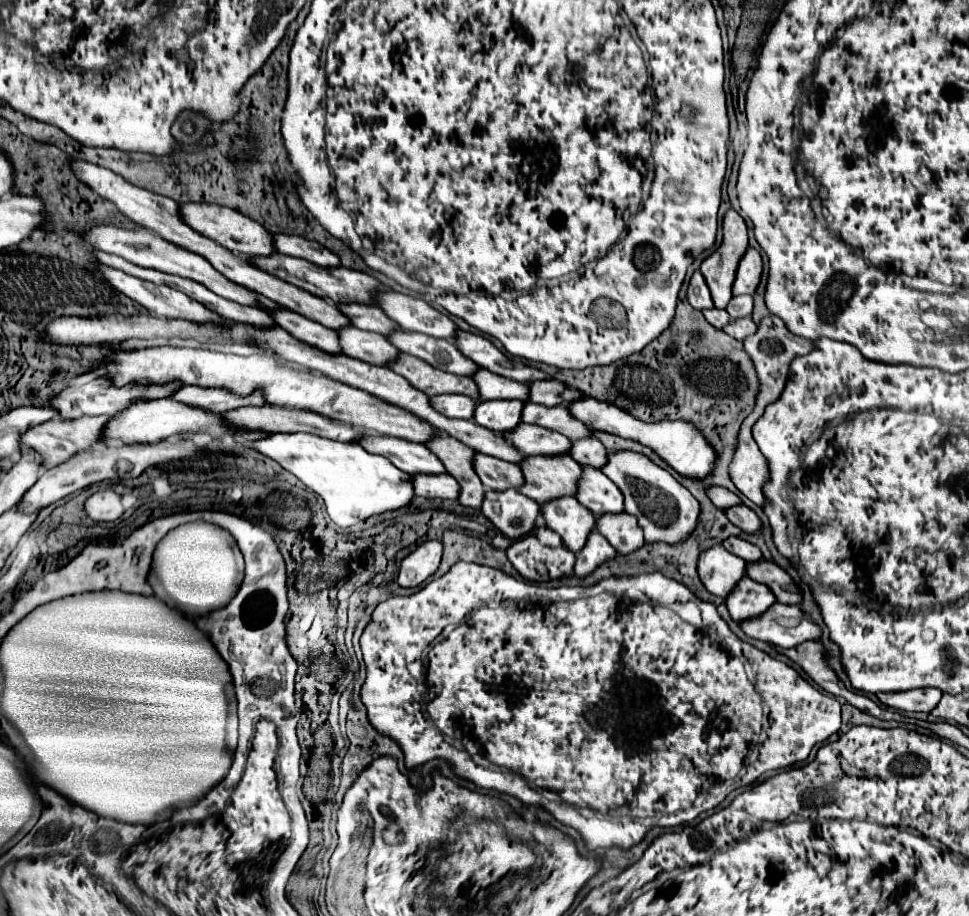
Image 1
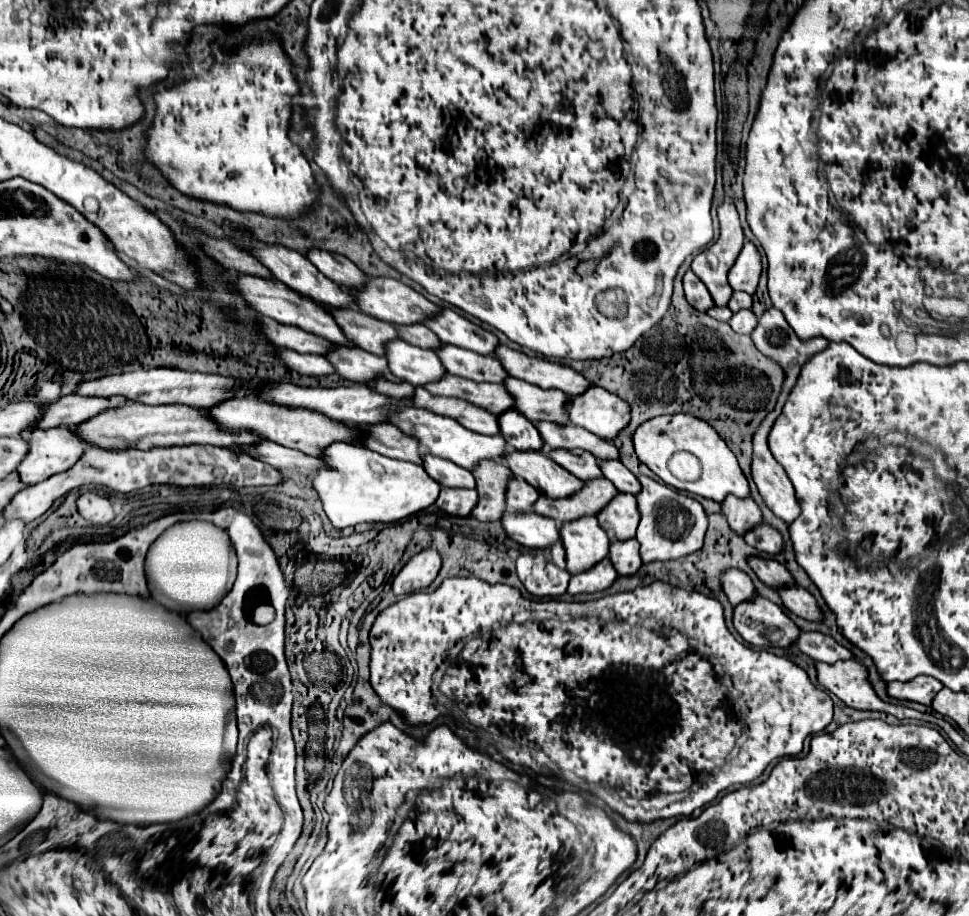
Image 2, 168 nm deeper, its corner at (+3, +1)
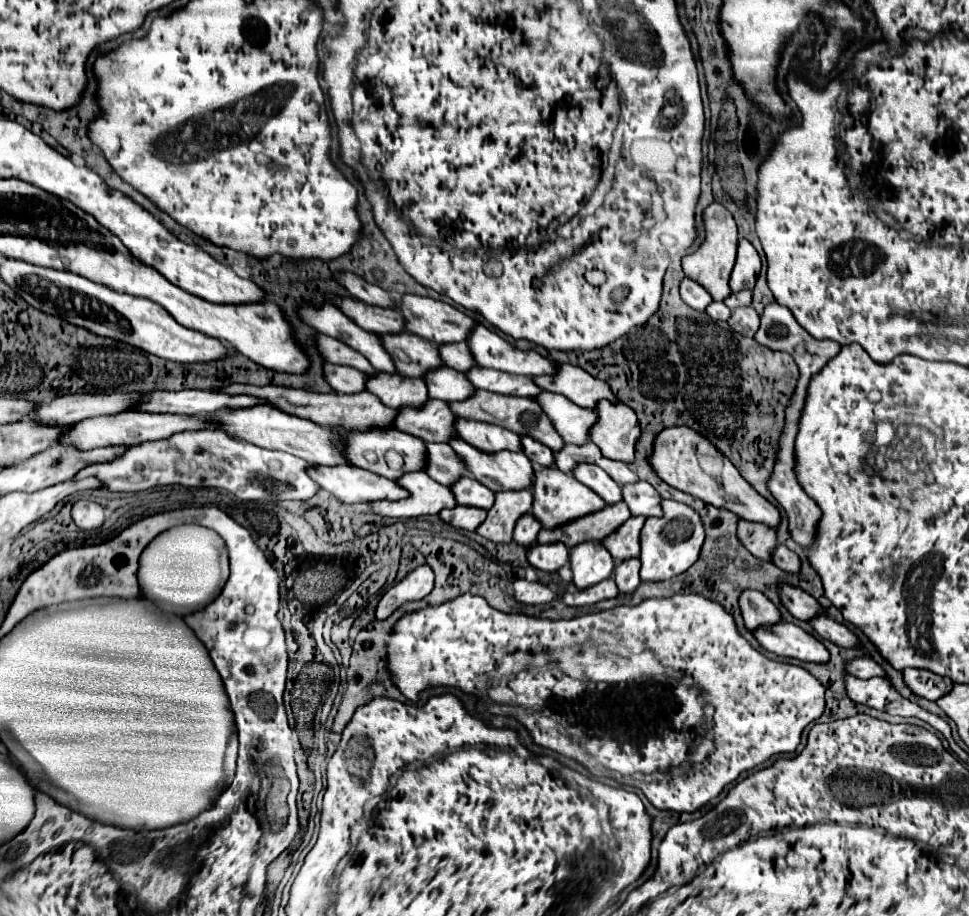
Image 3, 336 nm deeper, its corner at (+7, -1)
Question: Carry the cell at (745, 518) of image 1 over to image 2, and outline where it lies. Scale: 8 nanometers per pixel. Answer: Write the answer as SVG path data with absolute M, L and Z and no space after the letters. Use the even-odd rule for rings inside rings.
M769 524L757 526L753 534L745 534L745 542L767 554L779 554L783 550L783 536Z

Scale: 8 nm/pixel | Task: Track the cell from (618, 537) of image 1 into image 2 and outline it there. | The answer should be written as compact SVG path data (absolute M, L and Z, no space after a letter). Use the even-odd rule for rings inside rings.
M635 538L627 542L613 542L609 560L613 562L619 576L633 576L641 568L641 556L639 556L639 542Z

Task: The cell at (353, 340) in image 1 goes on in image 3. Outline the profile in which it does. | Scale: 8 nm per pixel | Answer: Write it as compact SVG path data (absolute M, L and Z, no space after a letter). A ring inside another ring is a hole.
M449 366L439 368L439 372L431 372L431 376L423 376L427 380L429 398L439 400L465 400L475 392L475 386L465 378L463 372L455 372Z

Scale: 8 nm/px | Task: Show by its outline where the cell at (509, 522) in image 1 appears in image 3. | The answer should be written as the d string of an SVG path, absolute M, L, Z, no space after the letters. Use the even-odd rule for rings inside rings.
M535 542L531 548L527 548L527 558L531 566L545 570L545 572L557 572L567 562L569 550L565 544L539 544Z

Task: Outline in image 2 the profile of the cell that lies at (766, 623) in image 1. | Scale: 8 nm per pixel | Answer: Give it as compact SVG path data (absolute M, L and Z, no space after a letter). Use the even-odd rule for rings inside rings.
M803 632L797 638L795 648L799 648L803 654L815 658L817 662L835 664L837 660L853 660L851 650L843 648L831 636L825 636L821 632Z

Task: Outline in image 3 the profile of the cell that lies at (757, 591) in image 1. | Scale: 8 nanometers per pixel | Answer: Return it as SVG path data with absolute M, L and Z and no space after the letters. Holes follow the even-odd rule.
M783 622L775 628L763 628L763 632L751 632L755 640L767 650L783 658L797 658L803 662L827 662L829 652L825 646L795 624Z

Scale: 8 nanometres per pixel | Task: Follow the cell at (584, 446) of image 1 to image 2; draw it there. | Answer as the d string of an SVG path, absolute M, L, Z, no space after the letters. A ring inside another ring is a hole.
M599 462L603 466L603 474L625 494L637 496L641 492L641 482L633 472L629 472L621 462Z

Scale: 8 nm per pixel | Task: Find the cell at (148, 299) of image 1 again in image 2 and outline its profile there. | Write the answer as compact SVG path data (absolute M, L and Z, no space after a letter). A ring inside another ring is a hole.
M281 350L277 352L291 370L297 370L299 374L307 374L307 376L329 376L335 374L337 370L333 368L333 364L327 358L319 358L317 354L299 354L293 350Z

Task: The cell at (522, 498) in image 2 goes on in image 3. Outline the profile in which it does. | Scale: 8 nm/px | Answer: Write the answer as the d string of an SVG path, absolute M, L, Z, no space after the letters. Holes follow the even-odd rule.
M527 512L527 516L519 516L519 524L515 524L513 538L527 548L537 540L537 532L539 532L539 520L535 520L531 512Z

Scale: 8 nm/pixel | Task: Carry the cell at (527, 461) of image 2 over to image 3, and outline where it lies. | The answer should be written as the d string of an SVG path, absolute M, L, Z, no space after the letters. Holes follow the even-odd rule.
M551 466L551 468L535 468L535 484L533 484L533 508L531 512L535 514L535 518L547 526L547 528L555 528L559 524L565 524L569 520L581 518L585 514L597 512L605 506L603 498L597 496L595 492L591 492L591 488L587 488L585 484L581 484L579 480L575 480L571 474L559 472L559 468Z

